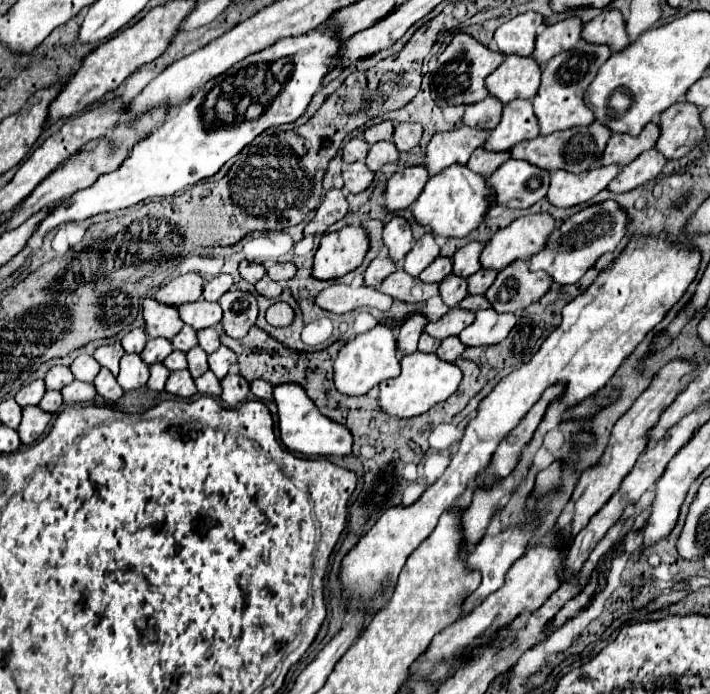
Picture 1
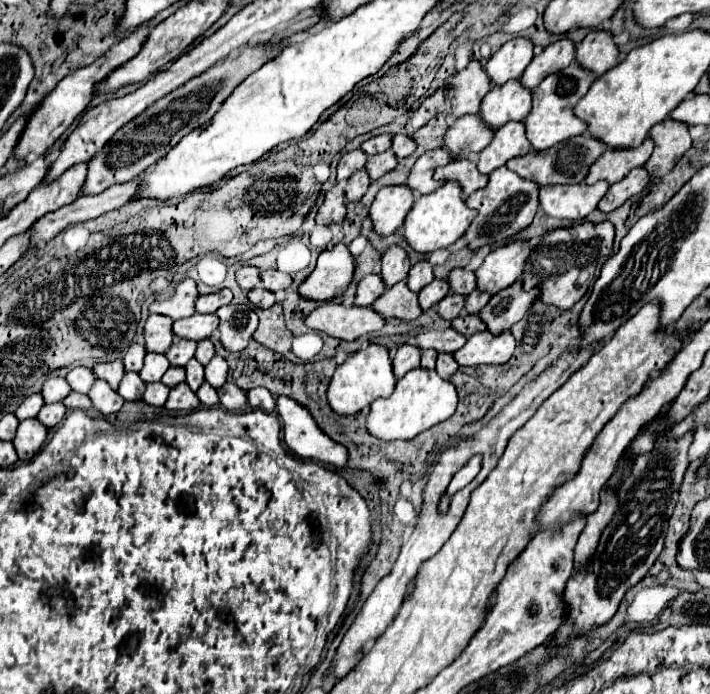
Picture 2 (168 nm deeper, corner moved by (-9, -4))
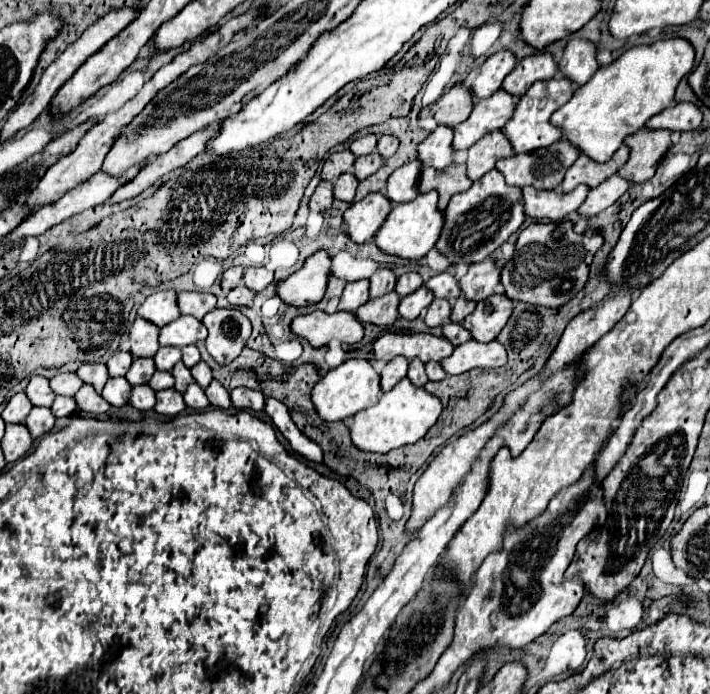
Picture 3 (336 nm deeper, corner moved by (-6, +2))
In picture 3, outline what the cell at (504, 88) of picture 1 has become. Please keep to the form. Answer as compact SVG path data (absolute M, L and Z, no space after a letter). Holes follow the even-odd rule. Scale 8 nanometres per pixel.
M503 89L493 93L493 97L489 99L477 101L469 119L453 129L453 149L469 149L473 143L485 137L485 133L503 129L509 117L513 115L513 109L515 99Z

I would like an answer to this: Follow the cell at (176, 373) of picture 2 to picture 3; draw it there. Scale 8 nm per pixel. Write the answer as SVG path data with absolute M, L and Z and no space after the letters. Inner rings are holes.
M155 371L155 375L151 377L151 381L147 383L153 391L161 391L161 389L169 389L173 387L173 377L169 371Z

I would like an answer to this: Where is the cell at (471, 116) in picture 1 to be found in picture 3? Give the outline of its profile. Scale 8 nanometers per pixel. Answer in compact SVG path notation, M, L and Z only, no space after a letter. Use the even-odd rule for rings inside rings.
M439 125L419 147L417 147L417 159L423 167L433 169L445 169L453 163L453 129Z

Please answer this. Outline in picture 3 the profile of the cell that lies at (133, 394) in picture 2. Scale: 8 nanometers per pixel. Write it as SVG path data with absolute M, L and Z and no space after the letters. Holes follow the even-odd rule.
M117 377L105 383L101 397L113 407L123 407L129 401L129 393L131 393L131 385L125 381L125 377Z

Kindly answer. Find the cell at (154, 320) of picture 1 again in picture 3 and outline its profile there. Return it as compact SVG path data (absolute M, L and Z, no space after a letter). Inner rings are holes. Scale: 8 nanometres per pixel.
M137 317L129 329L129 353L133 355L133 359L153 357L159 349L157 337L159 337L159 327Z

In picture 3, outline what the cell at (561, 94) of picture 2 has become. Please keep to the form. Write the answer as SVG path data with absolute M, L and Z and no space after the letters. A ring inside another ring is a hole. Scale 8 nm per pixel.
M565 77L561 79L549 79L549 81L537 81L533 83L533 87L517 101L513 117L507 121L503 133L509 139L509 143L513 143L515 153L529 153L529 151L537 151L543 147L549 147L551 143L561 139L561 129L553 127L549 123L549 117L553 115L553 111L557 111L561 105L565 105L571 95L573 95L573 83L567 81Z

